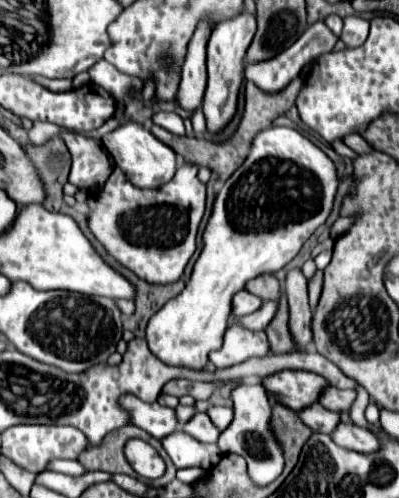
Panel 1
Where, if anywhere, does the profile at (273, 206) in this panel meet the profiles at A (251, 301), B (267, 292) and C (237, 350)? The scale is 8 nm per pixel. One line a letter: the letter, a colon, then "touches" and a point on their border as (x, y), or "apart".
A: touches (231, 301)
B: touches (259, 275)
C: touches (221, 345)

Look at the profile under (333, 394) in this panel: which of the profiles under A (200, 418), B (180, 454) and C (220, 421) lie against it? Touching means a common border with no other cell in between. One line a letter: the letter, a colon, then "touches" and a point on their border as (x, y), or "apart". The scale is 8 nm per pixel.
A: apart
B: apart
C: apart

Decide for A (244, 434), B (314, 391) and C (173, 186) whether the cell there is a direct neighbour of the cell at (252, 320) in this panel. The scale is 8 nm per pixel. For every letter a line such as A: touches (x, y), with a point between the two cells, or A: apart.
A: apart
B: apart
C: apart

